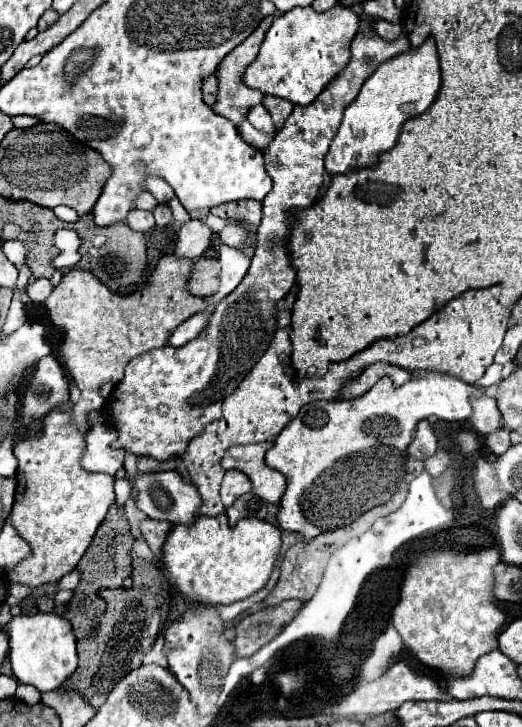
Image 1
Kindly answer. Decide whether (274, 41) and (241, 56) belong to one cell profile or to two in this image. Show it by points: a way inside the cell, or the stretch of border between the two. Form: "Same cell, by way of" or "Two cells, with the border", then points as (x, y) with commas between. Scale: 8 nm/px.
Two cells, with the border (266, 95), (260, 90), (249, 88), (243, 76), (251, 62), (257, 58), (261, 44), (276, 15)

